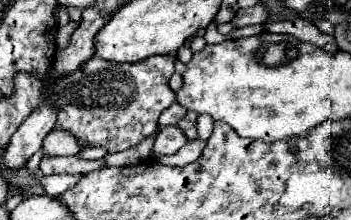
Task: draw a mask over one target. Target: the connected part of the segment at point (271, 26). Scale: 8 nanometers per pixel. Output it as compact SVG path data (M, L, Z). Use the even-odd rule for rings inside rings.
M292 19L292 21L268 21L264 23L264 31L268 33L288 33L298 37L300 41L308 41L316 47L324 47L330 41L330 35L322 33L318 27L314 27L306 19Z

